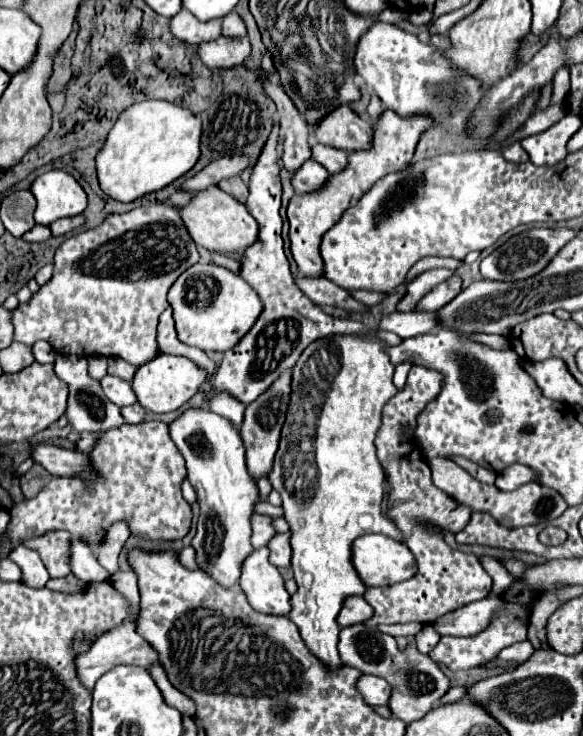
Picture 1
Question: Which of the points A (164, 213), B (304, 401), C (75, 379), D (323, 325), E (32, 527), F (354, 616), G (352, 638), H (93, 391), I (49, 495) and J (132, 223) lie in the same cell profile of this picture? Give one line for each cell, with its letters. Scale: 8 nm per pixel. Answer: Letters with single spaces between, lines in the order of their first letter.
A J
B
C H
D
E I
F
G

